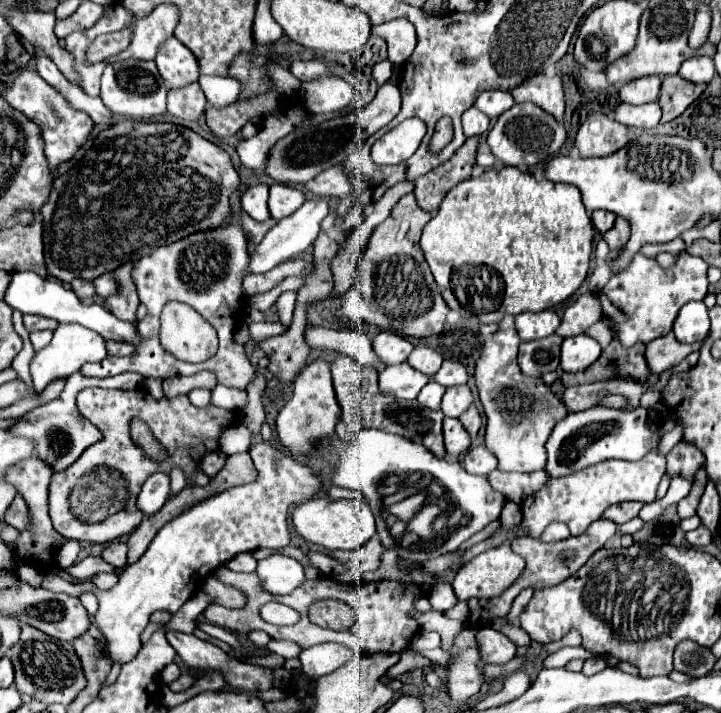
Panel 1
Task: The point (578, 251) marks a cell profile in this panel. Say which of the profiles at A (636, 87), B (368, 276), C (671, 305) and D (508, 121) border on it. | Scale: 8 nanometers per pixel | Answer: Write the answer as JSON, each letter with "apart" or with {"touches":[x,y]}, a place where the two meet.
{"A":"apart","B":{"touches":[430,268]},"C":"apart","D":{"touches":[517,167]}}

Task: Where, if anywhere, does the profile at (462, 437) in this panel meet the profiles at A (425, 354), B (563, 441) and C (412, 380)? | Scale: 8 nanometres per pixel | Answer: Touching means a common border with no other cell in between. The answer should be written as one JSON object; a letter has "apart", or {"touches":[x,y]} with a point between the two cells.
{"A":"apart","B":"apart","C":"apart"}

